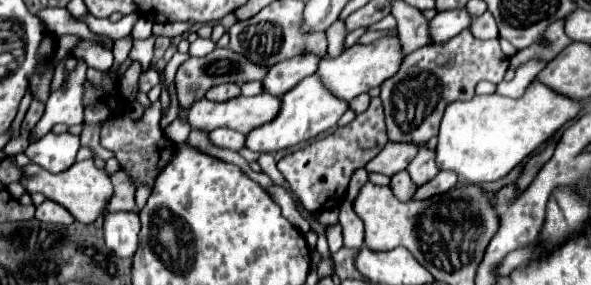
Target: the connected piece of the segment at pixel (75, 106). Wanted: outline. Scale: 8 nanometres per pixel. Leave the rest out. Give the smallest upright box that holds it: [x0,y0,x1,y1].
[30,58,86,140]

